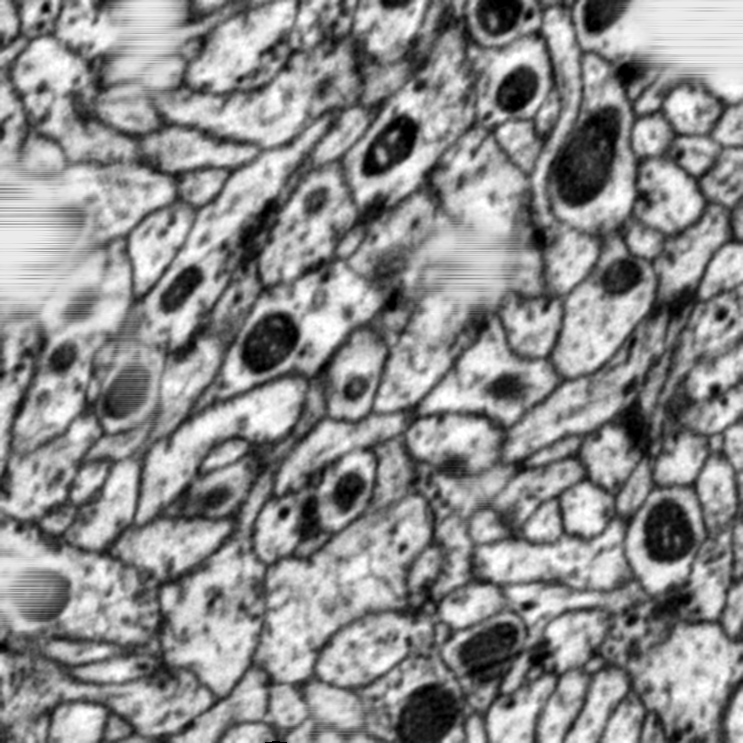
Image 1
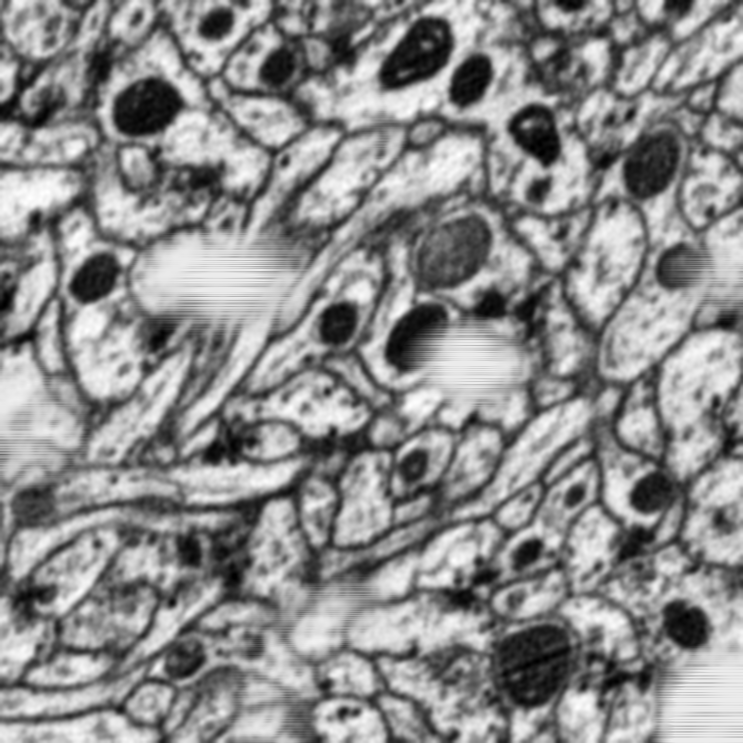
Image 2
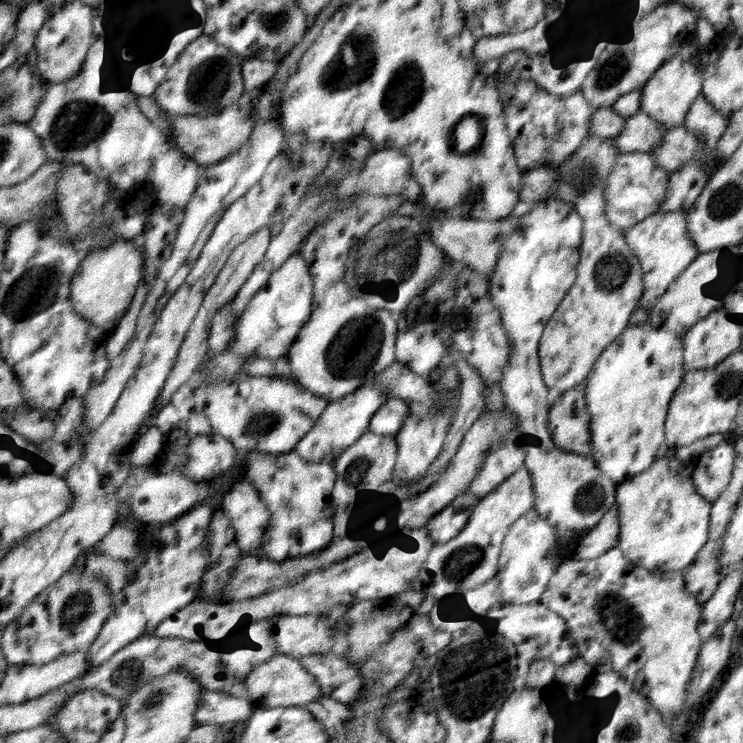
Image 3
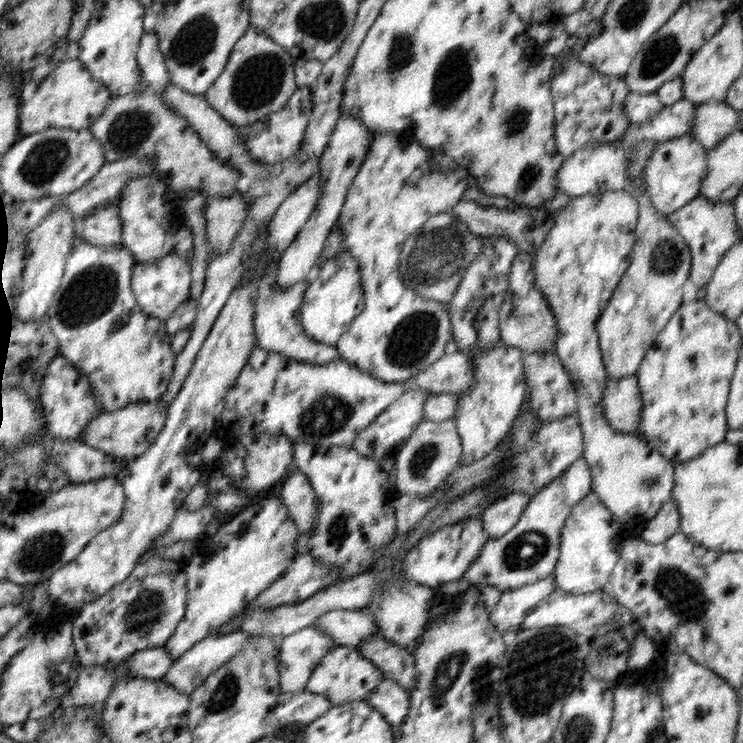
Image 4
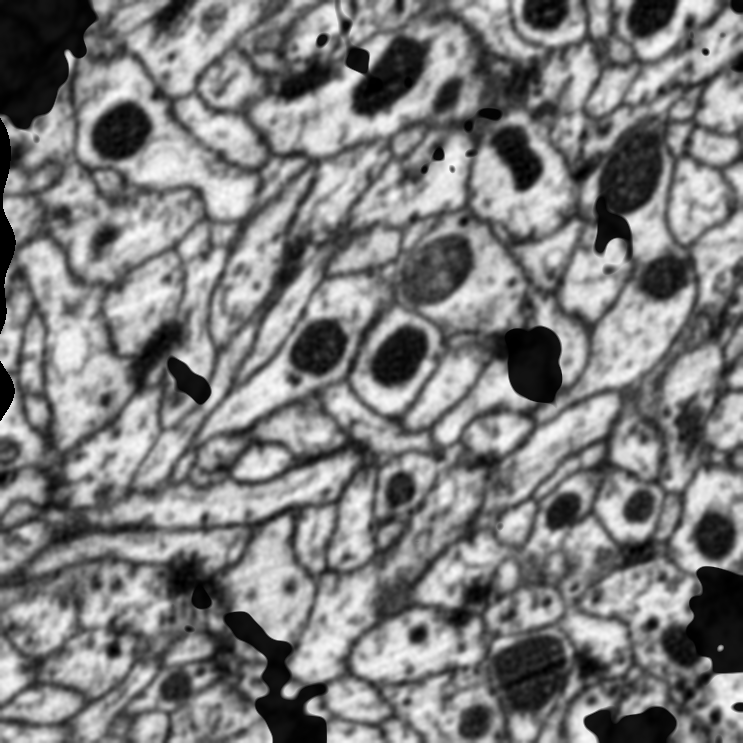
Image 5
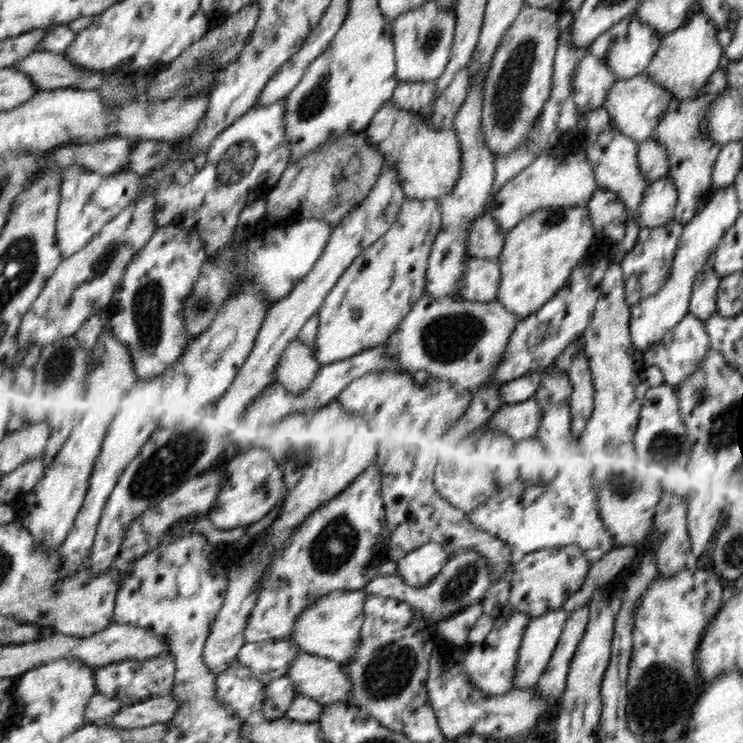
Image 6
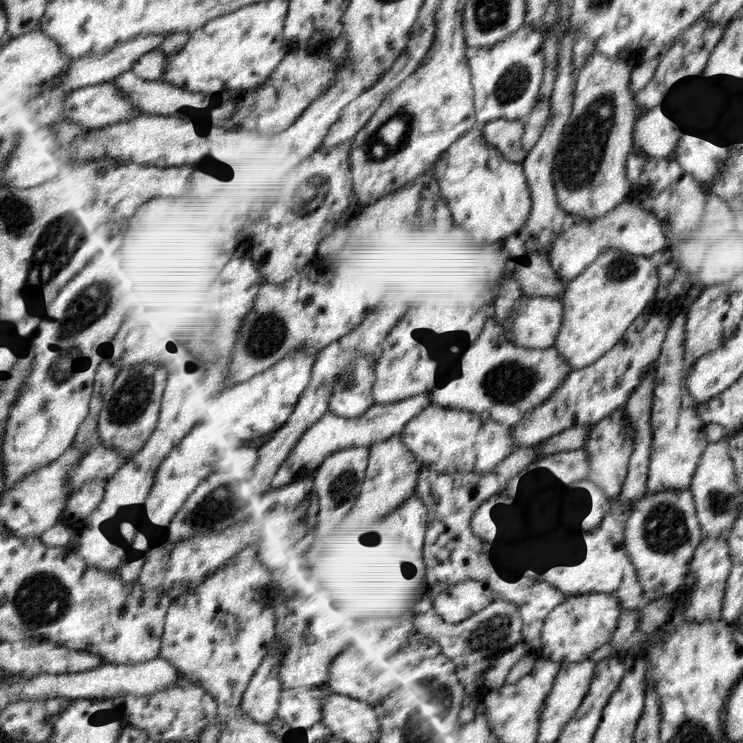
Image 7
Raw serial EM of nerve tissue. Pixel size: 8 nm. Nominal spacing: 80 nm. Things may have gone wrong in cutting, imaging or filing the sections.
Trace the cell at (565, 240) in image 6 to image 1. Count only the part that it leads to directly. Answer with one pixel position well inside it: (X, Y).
(594, 183)

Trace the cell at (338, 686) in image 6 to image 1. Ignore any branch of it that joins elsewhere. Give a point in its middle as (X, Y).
(328, 706)

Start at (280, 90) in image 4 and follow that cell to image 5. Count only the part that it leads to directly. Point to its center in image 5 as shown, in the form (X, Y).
(233, 83)

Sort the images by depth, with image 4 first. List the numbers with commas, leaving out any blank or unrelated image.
4, 3, 2, 5, 1, 7, 6

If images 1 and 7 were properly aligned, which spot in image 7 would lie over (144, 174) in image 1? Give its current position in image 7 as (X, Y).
(139, 167)

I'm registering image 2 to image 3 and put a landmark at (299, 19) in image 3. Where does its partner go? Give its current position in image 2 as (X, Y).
(370, 7)

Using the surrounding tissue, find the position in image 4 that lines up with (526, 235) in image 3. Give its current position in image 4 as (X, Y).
(579, 223)

